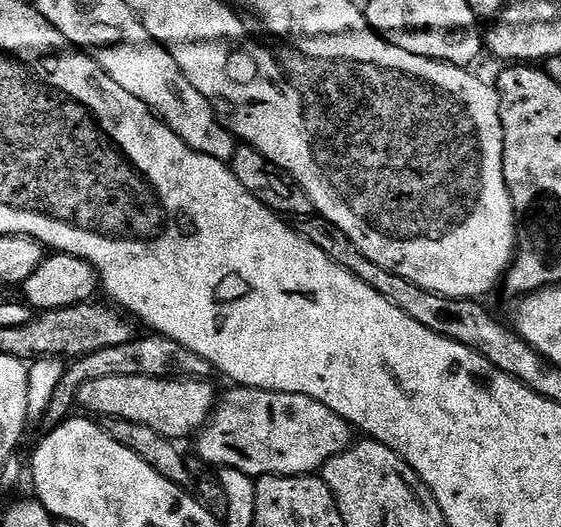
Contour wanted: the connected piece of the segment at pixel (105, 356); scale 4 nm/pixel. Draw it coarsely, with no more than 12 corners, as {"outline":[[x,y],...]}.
{"outline":[[140,335],[80,356],[45,420],[72,415],[85,382],[106,376],[207,378],[210,362],[181,342]]}

